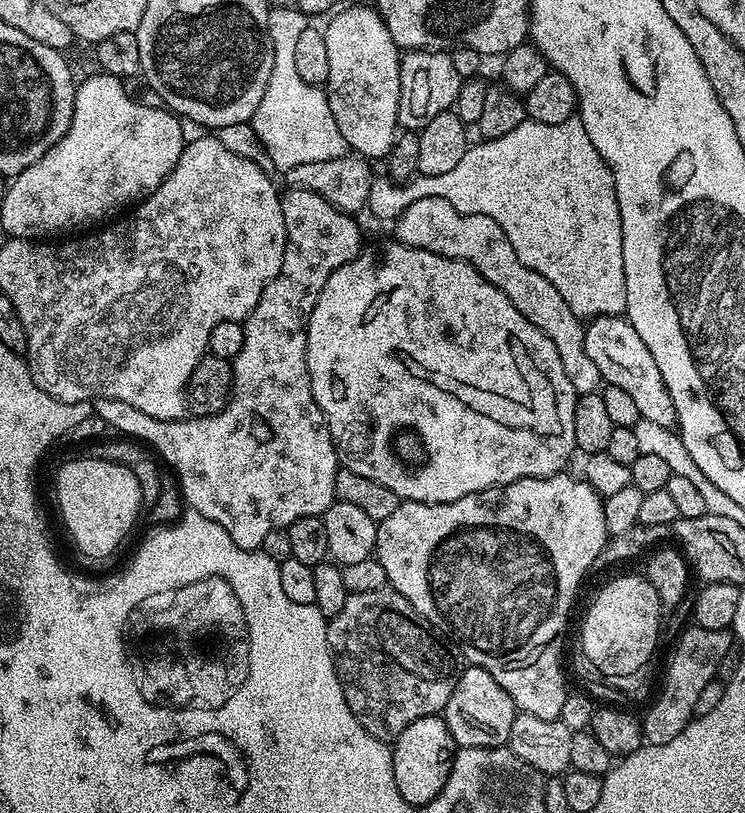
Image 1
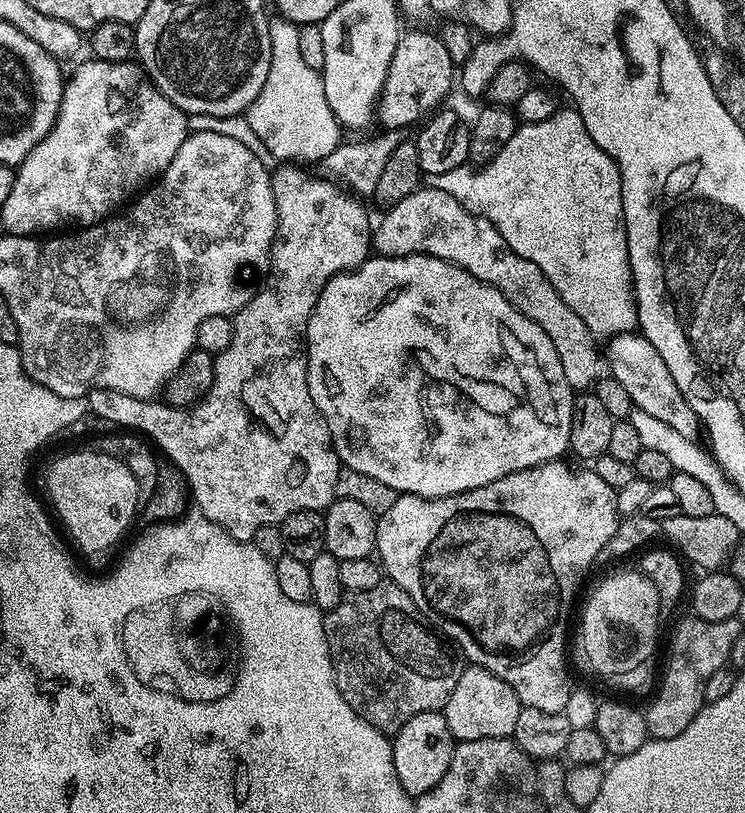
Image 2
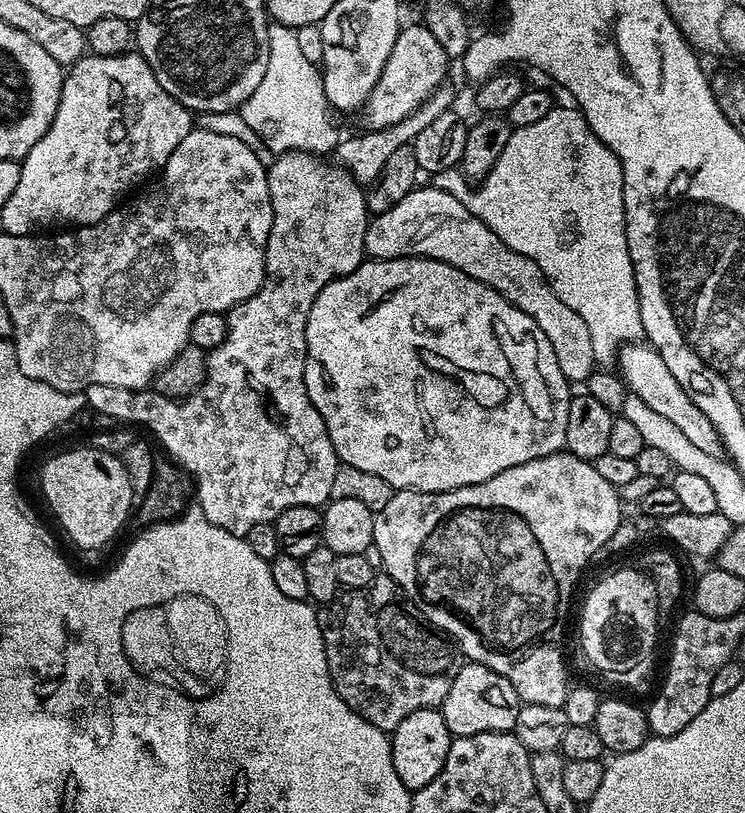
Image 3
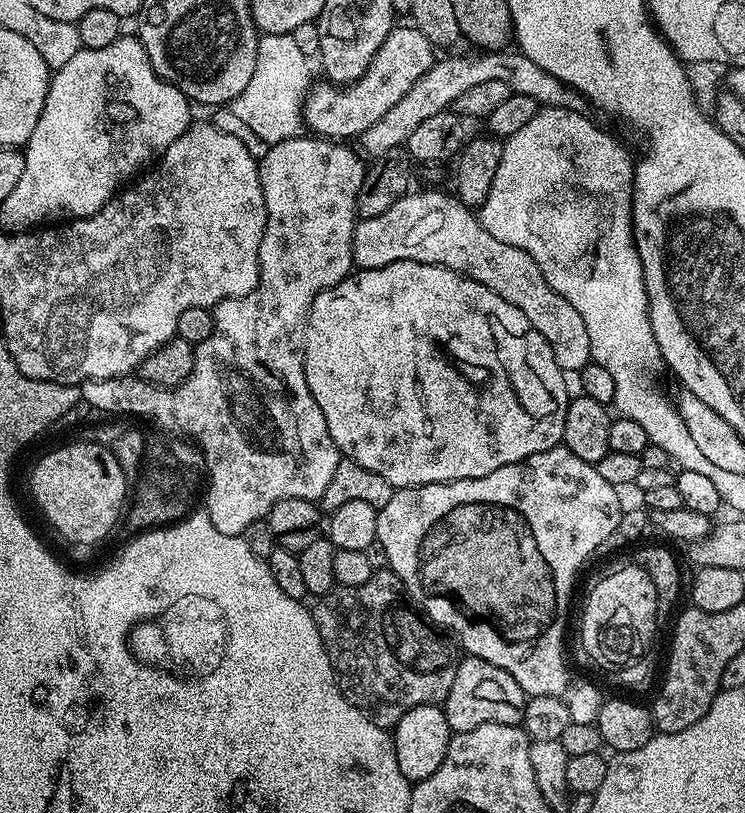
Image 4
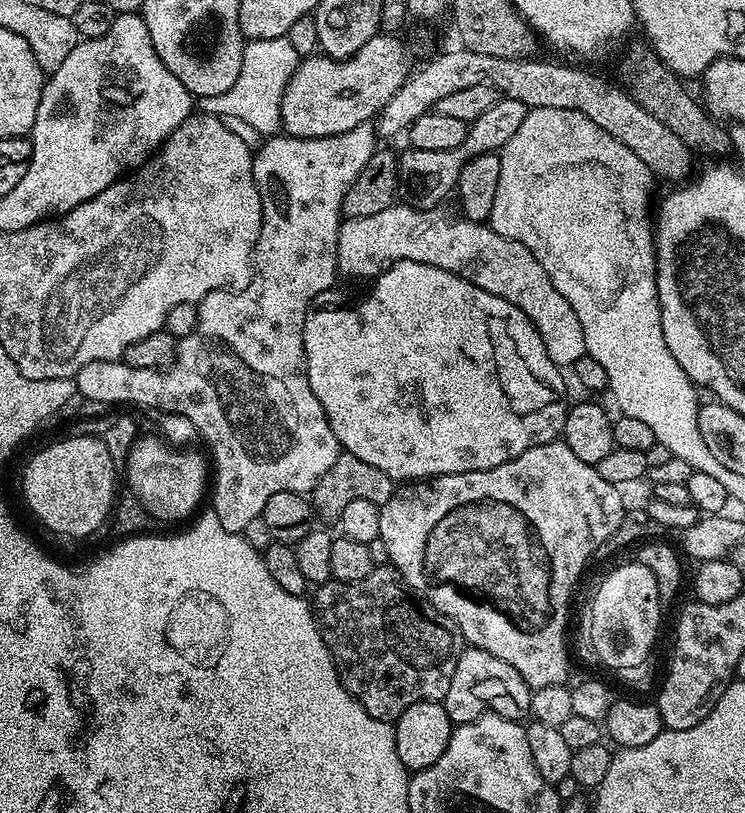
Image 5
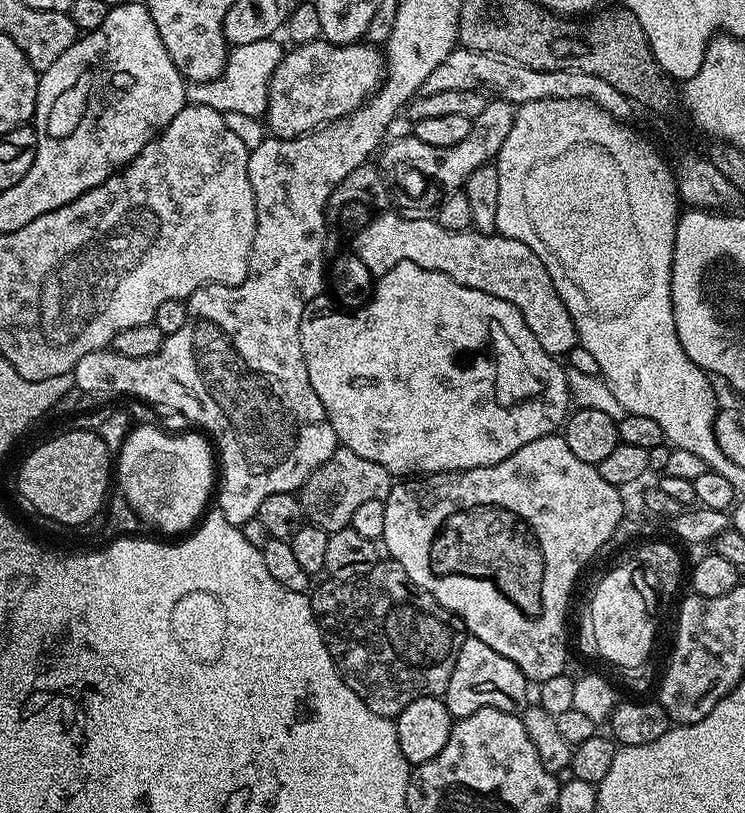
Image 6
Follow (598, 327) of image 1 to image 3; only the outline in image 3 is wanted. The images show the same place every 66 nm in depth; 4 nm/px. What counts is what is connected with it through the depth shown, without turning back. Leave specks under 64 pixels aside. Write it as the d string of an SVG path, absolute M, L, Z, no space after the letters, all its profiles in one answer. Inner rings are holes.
M644 342L626 344L618 353L619 364L618 375L624 379L631 395L642 398L642 402L646 402L650 410L662 414L662 418L666 418L673 426L678 426L678 430L682 430L682 434L686 434L686 438L690 438L690 442L694 442L694 446L698 446L702 454L710 454L714 457L721 455L722 445L718 430L714 430L710 418L706 418L706 414L702 414L702 410L694 406L690 394L686 394L686 390L678 386L678 378L674 378L674 374L666 370L666 362L662 362L655 348Z

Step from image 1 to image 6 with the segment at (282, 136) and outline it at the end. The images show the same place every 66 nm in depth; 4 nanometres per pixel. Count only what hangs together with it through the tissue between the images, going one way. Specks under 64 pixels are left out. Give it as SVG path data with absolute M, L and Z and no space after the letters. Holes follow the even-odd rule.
M273 38L262 42L235 45L229 51L228 61L224 63L224 69L218 78L206 82L191 82L187 85L187 103L210 106L229 117L263 117L268 111L268 87L272 81L272 75L285 53L285 49L280 48L278 41L279 39Z

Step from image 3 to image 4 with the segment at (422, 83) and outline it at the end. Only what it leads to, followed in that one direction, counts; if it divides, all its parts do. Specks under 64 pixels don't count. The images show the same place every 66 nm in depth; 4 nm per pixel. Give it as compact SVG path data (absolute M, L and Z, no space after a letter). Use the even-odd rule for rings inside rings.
M415 26L393 27L386 42L382 42L378 54L374 54L368 69L357 80L347 86L331 82L313 83L304 99L304 123L320 138L337 142L351 141L351 136L352 139L359 138L366 130L370 130L370 126L374 126L374 122L398 106L402 98L406 98L406 90L410 90L418 78L426 75L437 59L430 38L426 38L422 30Z

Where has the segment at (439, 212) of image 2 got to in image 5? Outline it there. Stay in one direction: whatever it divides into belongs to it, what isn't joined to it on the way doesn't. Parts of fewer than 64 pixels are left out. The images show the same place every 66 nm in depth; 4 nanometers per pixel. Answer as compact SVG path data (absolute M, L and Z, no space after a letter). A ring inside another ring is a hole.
M397 202L379 214L370 214L370 218L345 219L340 225L336 243L339 271L375 278L399 260L438 266L486 290L486 294L506 298L506 302L518 306L544 339L546 354L550 354L557 368L571 369L578 358L586 355L586 334L582 334L582 322L578 322L574 306L558 294L558 286L550 282L550 274L542 270L542 262L538 262L522 242L502 238L502 234L495 232L487 223L456 216L447 216L444 212L423 212L420 208Z

